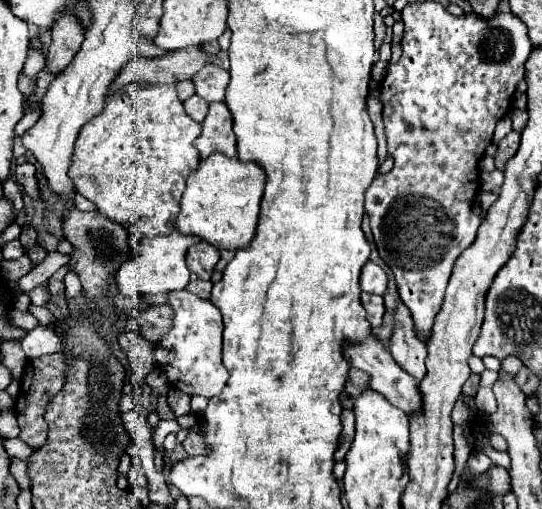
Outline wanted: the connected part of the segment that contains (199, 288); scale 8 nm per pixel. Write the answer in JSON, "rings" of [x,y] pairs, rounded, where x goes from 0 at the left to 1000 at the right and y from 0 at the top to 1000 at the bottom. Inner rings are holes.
{"rings":[[[356,550],[356,554],[349,554],[345,562],[341,562],[341,570],[349,570],[349,574],[356,574],[356,578],[363,578],[363,582],[371,582],[371,585],[386,585],[389,582],[389,554],[375,554],[375,550]]]}

